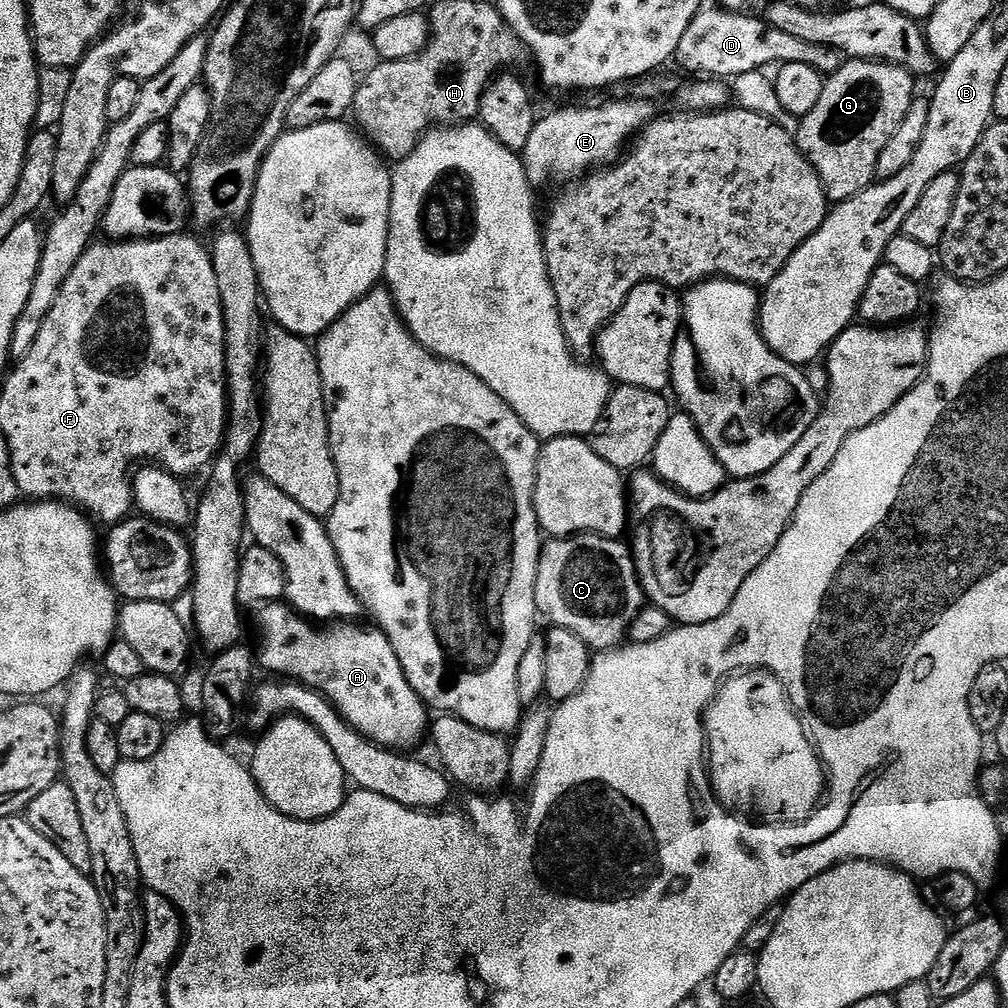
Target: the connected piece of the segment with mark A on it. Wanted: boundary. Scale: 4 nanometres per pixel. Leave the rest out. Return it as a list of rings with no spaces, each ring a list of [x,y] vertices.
[[[273,602],[263,605],[259,609],[260,615],[260,652],[258,648],[258,664],[265,668],[268,672],[273,672],[273,677],[287,678],[289,681],[297,684],[305,684],[307,688],[314,689],[319,692],[321,696],[325,696],[333,706],[336,708],[338,715],[345,720],[348,725],[354,730],[358,730],[358,734],[362,734],[367,740],[373,740],[375,744],[381,744],[384,748],[391,748],[393,750],[412,750],[412,747],[419,742],[420,739],[425,739],[426,733],[430,728],[430,712],[426,707],[420,695],[415,692],[410,686],[410,682],[406,678],[406,674],[402,670],[402,662],[398,662],[398,654],[394,654],[394,646],[390,646],[390,638],[387,634],[380,631],[379,627],[371,626],[372,628],[362,628],[359,624],[338,624],[333,628],[335,630],[328,630],[326,626],[317,626],[313,621],[303,617],[291,604],[287,602]]]

